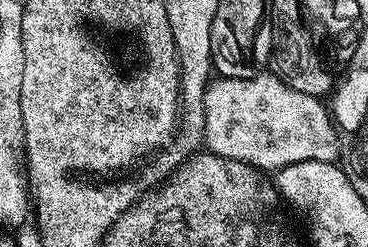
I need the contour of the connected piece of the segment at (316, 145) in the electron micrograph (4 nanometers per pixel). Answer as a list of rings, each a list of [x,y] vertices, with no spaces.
[[[262,73],[255,77],[246,79],[222,79],[214,78],[209,86],[205,88],[205,141],[204,146],[210,152],[224,159],[234,159],[240,163],[247,163],[250,167],[256,167],[262,172],[276,172],[278,169],[287,165],[295,165],[299,161],[323,161],[324,163],[337,163],[341,154],[341,144],[337,142],[337,128],[334,124],[333,117],[328,106],[325,107],[320,98],[307,93],[299,93],[299,89],[291,89],[278,75],[272,73]]]

